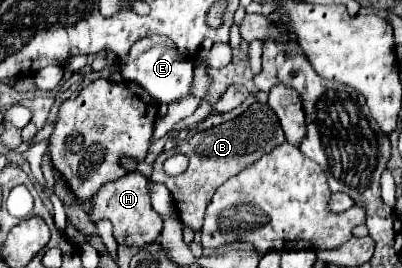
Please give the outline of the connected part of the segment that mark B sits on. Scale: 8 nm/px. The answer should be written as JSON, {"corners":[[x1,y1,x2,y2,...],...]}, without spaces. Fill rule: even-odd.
{"corners":[[255,101,243,115,235,117,233,121,225,121,207,131,199,131,189,141,179,143,175,149,167,151,167,157,171,157,175,153,183,153,189,157,189,167,185,173,177,175,177,177,165,175,163,161,167,157,159,157,155,161,155,171,153,171,151,179,167,185,167,189,171,191,171,195,175,199,179,219,185,225,189,225,193,231,199,231,203,227,203,213,205,213,213,193,217,191,217,187,221,187,229,177,233,177,239,171,243,171,245,167,249,167,249,163,255,163,257,159,261,159,261,155,267,155,273,147,281,145,281,141,285,141,285,135,281,131,277,115,273,113,273,109,267,103]]}

